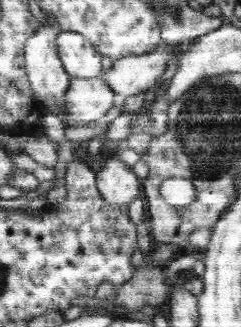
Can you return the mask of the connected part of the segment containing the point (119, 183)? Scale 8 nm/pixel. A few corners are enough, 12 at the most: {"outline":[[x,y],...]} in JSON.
{"outline":[[119,151],[96,172],[105,202],[123,206],[139,197],[141,181]]}

